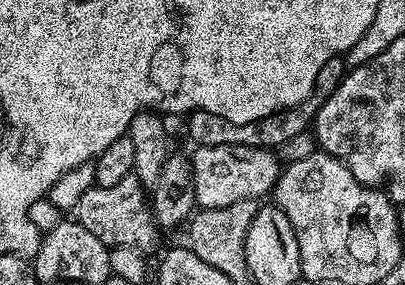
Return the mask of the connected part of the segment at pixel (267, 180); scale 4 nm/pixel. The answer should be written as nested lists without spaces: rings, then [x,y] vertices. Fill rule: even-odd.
[[[200,145],[189,158],[190,174],[193,177],[194,200],[203,209],[219,209],[241,201],[258,201],[273,194],[274,184],[282,173],[279,154],[256,145]]]

